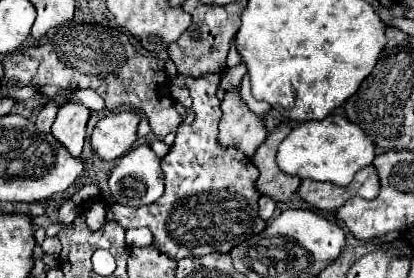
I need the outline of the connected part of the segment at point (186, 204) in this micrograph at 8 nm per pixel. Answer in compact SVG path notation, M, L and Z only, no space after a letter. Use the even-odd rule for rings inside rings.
M177 76L179 86L189 88L195 112L195 120L189 126L179 126L177 138L171 152L161 160L165 174L165 194L151 206L129 208L121 204L107 204L103 198L99 202L107 208L107 222L117 222L123 230L129 228L149 228L155 240L155 248L171 258L187 252L191 246L191 256L203 256L209 252L231 252L237 244L249 240L257 234L257 194L255 178L259 170L235 148L217 148L217 124L221 116L219 100L215 96L221 76L203 76L203 80L187 80ZM191 214L191 240L187 232L185 216Z

